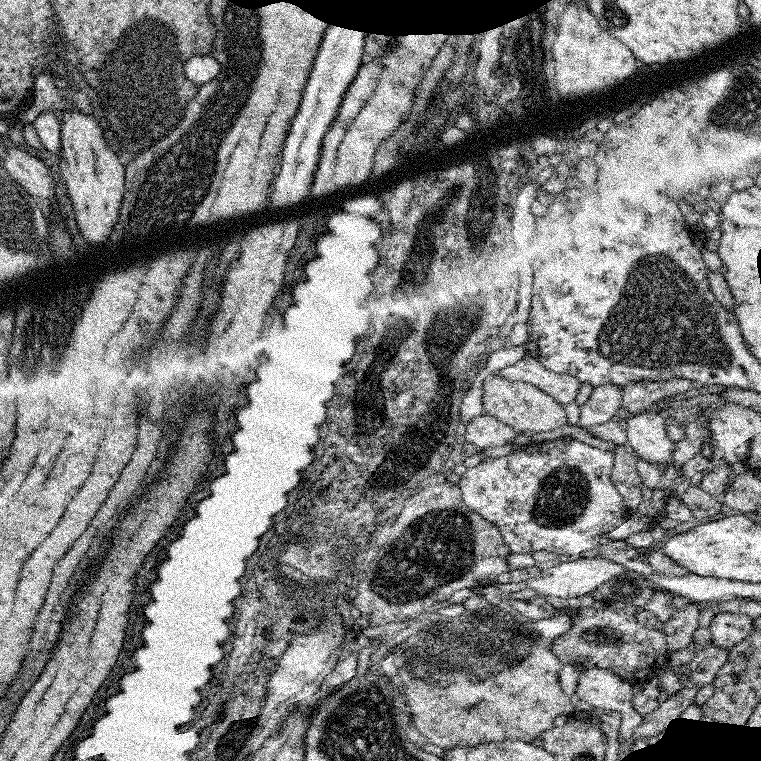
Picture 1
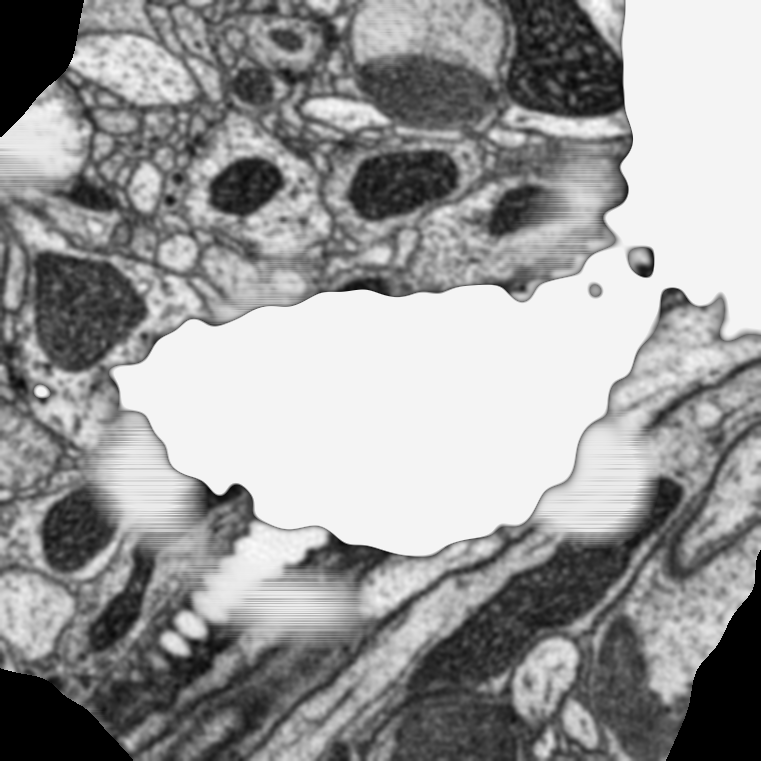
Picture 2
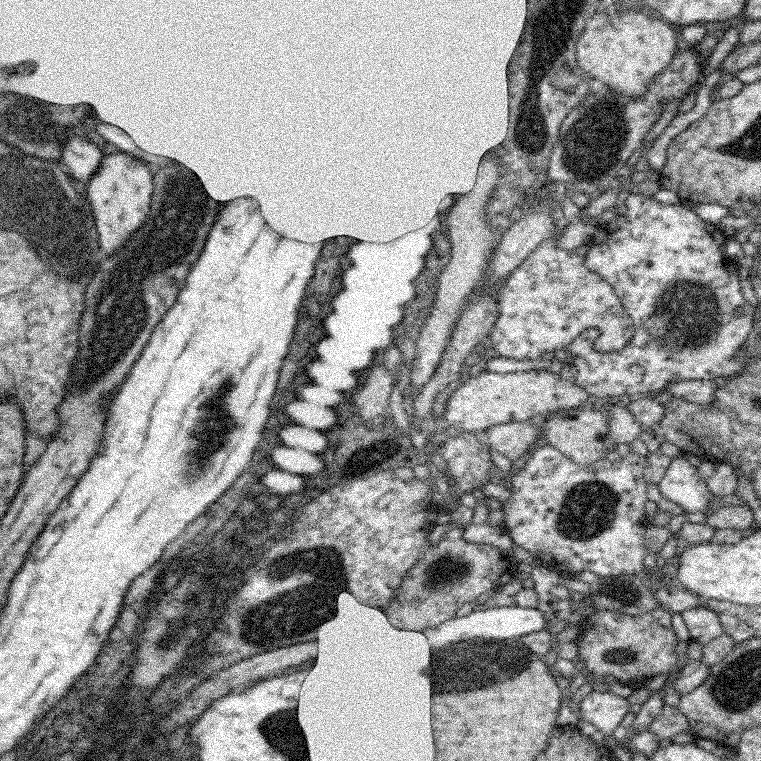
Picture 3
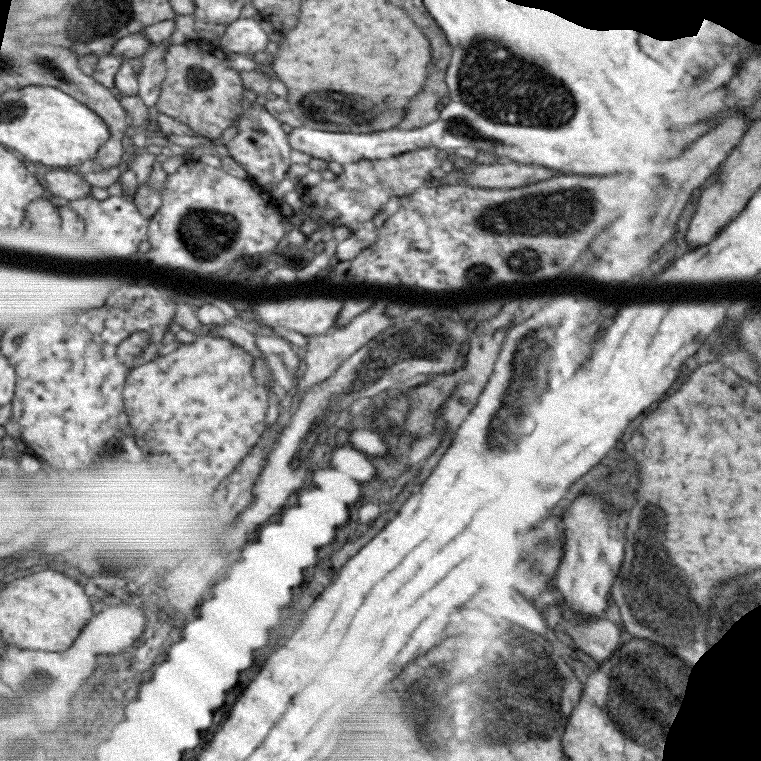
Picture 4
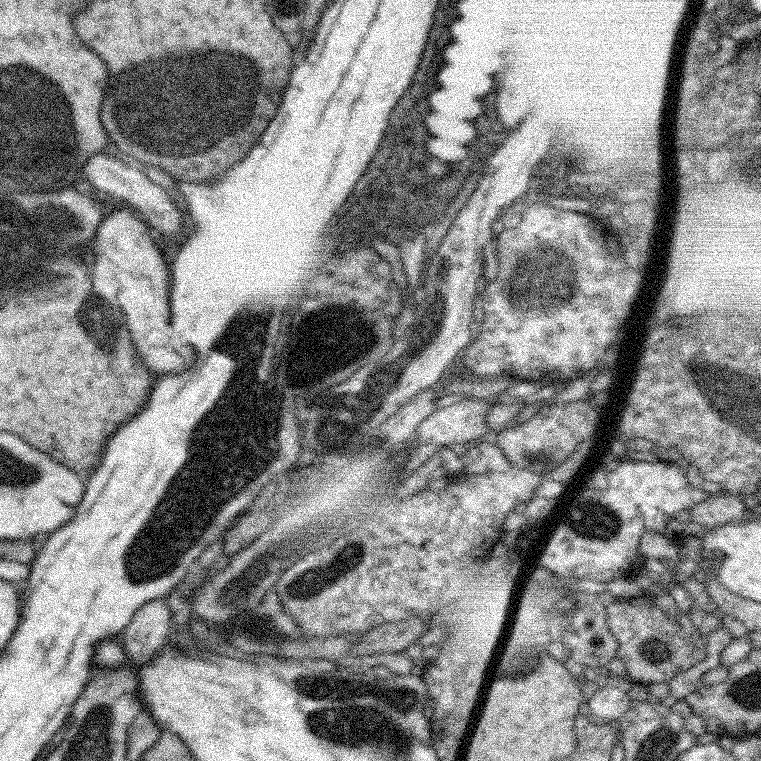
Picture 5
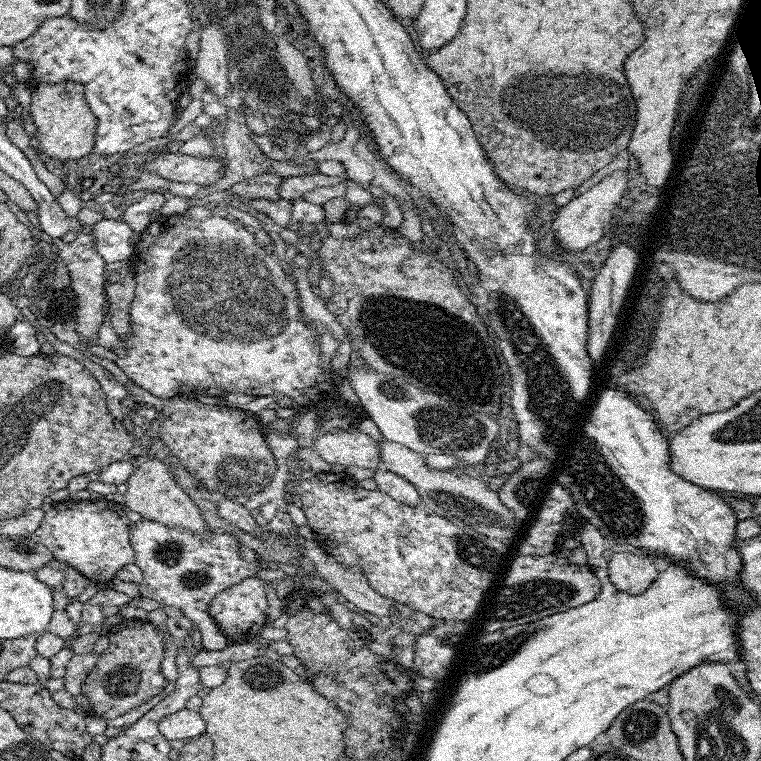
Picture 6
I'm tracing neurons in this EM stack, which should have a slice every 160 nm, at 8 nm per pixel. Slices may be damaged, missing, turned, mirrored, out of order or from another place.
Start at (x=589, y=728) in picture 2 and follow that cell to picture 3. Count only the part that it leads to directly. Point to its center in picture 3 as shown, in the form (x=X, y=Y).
(x=83, y=157)

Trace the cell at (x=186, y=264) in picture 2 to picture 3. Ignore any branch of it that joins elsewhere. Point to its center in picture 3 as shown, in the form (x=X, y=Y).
(x=622, y=428)

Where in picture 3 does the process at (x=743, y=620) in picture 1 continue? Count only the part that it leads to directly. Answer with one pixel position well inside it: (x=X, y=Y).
(x=704, y=626)

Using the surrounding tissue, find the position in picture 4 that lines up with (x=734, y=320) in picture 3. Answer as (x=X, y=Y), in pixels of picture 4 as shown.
(x=22, y=330)

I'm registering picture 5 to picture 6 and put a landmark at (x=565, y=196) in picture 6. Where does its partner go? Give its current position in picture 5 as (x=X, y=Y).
(x=189, y=198)

